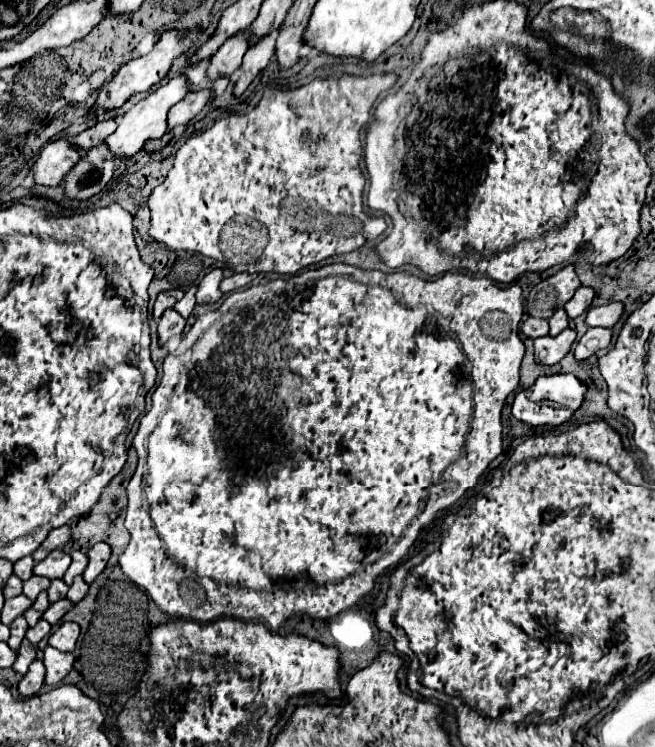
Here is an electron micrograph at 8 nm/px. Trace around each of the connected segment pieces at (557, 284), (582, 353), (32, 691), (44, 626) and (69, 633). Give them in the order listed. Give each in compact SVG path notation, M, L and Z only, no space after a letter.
M574 265L564 267L564 269L558 271L556 275L548 277L544 283L546 283L546 285L552 285L552 287L558 291L556 305L568 303L568 301L572 299L572 295L576 293L576 289L580 287L580 279L578 279L578 275L574 273Z
M602 327L588 329L588 331L582 335L582 339L576 343L576 347L574 347L572 353L574 353L574 357L576 357L578 361L584 361L584 359L588 359L590 355L598 353L600 349L606 349L608 343L610 343L610 339L612 339L612 331L610 331L610 329L602 329Z
M34 661L32 665L30 665L30 669L28 669L28 673L24 675L24 679L20 681L20 685L18 685L18 693L22 695L22 697L32 697L32 695L36 695L40 689L42 689L42 685L44 685L44 663L42 661Z
M40 619L32 629L28 629L26 633L26 639L32 643L32 645L38 645L38 641L50 633L50 623L44 623L44 619Z
M62 623L54 635L50 635L48 643L58 651L74 651L76 639L80 635L80 627L76 623Z

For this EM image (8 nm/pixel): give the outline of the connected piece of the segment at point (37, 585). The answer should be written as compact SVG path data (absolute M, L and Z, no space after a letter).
M30 577L28 581L24 581L24 595L28 597L28 599L36 599L38 597L38 593L40 591L46 591L48 589L48 583L50 583L50 579L44 579L44 577Z

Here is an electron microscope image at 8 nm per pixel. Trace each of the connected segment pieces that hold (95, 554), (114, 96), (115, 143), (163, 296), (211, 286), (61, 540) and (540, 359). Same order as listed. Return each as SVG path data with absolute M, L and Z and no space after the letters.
M98 543L96 547L92 547L88 551L88 565L86 565L84 573L82 573L82 579L90 585L104 571L108 559L110 559L110 551L108 551L106 543Z
M192 29L192 31L186 31L182 37L178 37L176 31L166 31L166 33L162 35L162 39L154 45L154 49L152 49L148 55L138 57L138 59L134 59L134 61L128 61L126 65L122 65L122 67L118 69L118 73L114 75L114 79L100 91L96 103L90 107L88 119L94 119L100 111L112 111L112 109L122 107L132 95L144 93L144 91L148 91L152 85L156 85L158 81L162 81L162 79L166 77L166 73L168 73L172 61L174 61L178 55L182 55L182 53L200 37L200 33L202 33L200 29Z
M178 75L178 77L170 79L166 85L158 85L146 99L138 101L126 115L122 115L118 119L118 129L104 139L104 145L108 147L108 151L116 159L130 159L144 147L146 141L160 139L166 133L166 117L168 117L170 107L176 105L180 99L184 99L184 95L188 93L186 87L188 87L186 75Z
M170 289L170 291L160 293L160 295L156 297L156 301L154 301L154 311L152 311L154 319L158 319L166 309L174 307L174 303L176 303L182 295L184 295L184 293L182 293L180 289Z
M212 269L198 285L196 291L196 303L216 303L222 299L222 293L218 289L220 281L222 281L222 269Z
M64 525L64 527L52 529L52 531L48 533L48 537L44 539L44 543L36 549L36 553L32 553L32 559L34 559L34 561L42 561L50 551L54 551L54 549L66 545L66 543L68 543L68 527Z
M564 329L560 335L556 337L540 337L534 339L534 359L540 365L556 365L572 347L576 339L576 331L572 329Z

